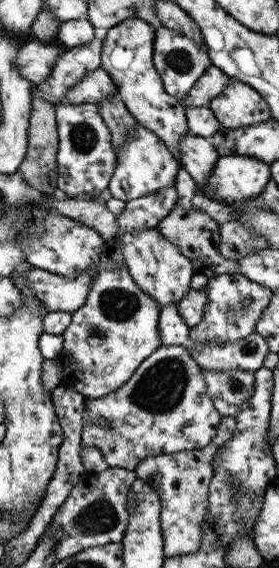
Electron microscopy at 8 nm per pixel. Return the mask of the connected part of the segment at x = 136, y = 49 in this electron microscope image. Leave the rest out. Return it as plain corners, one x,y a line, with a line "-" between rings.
137,17
127,18
122,22
119,22
115,27
108,29
107,37
103,41
100,67
111,76
111,79
116,85
119,98
132,113
132,116
136,119
136,123
150,129
153,133
156,133
168,147
168,150
173,153
174,157
177,157
178,161
178,155
180,154
178,145
180,139
184,135
189,134
187,118
185,115
185,105
183,105
182,100
175,99
164,90
161,76
155,69
153,63
156,37
155,30
156,29
151,27
149,23

